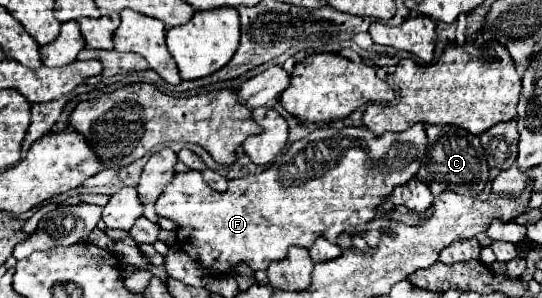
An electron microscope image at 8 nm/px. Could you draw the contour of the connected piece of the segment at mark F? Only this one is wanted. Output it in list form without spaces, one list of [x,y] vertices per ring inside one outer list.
[[[416,124],[404,132],[384,132],[382,136],[368,132],[364,126],[320,128],[288,146],[288,150],[264,172],[230,180],[226,192],[212,190],[198,170],[176,174],[156,200],[156,212],[158,216],[178,222],[176,232],[182,250],[188,252],[192,260],[200,260],[210,274],[226,274],[238,262],[248,262],[252,270],[266,270],[270,260],[282,260],[292,244],[310,248],[316,236],[326,236],[334,242],[348,226],[370,222],[376,216],[376,206],[382,204],[382,198],[390,194],[394,186],[406,184],[416,176],[426,152],[426,142],[424,124]]]

